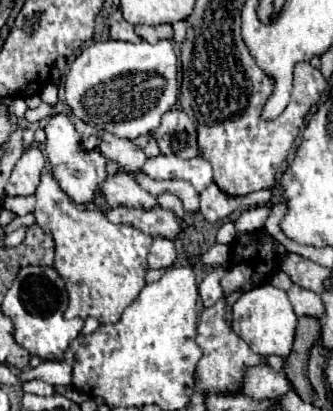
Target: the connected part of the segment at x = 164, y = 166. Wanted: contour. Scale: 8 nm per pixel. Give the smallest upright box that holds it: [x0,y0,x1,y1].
[144,154,214,192]

